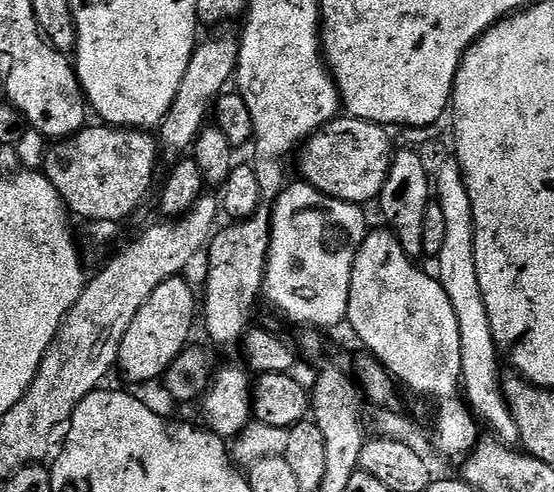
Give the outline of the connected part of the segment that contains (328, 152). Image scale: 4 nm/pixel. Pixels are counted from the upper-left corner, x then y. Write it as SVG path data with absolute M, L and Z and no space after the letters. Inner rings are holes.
M349 116L335 118L311 134L297 151L301 181L336 200L373 203L381 194L390 171L390 134L387 127L376 122Z

